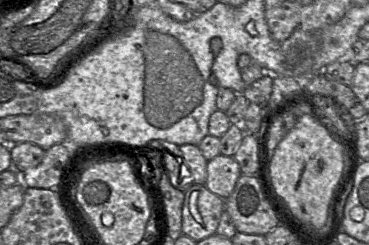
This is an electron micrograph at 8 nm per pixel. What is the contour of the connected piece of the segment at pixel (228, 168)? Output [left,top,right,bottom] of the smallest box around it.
[205,154,241,199]

